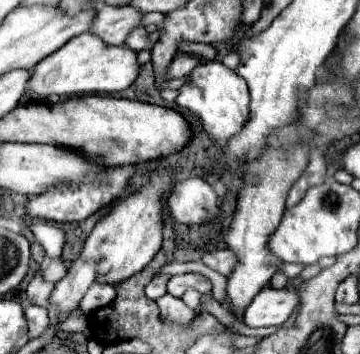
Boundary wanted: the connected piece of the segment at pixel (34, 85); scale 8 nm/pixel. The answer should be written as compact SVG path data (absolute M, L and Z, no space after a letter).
M85 32L71 38L57 52L43 58L33 66L29 88L37 96L87 96L87 94L113 94L129 88L139 74L137 52L127 46L107 46L99 36Z

